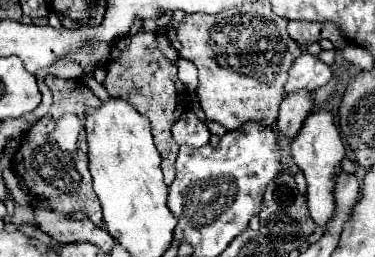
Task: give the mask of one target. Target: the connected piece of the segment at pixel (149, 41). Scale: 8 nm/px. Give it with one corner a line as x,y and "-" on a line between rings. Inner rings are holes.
138,32
134,35
126,35
114,42
110,49
110,61
106,63
106,91
114,97
124,97
134,105
134,109
148,117
152,123
152,135
154,145
162,155
162,173
164,183
174,181
174,161
179,152
179,145
172,139
171,128
177,121
175,117
176,107
186,103
184,91
176,87
179,81
177,67
164,57
162,51
156,49
156,34
154,32

